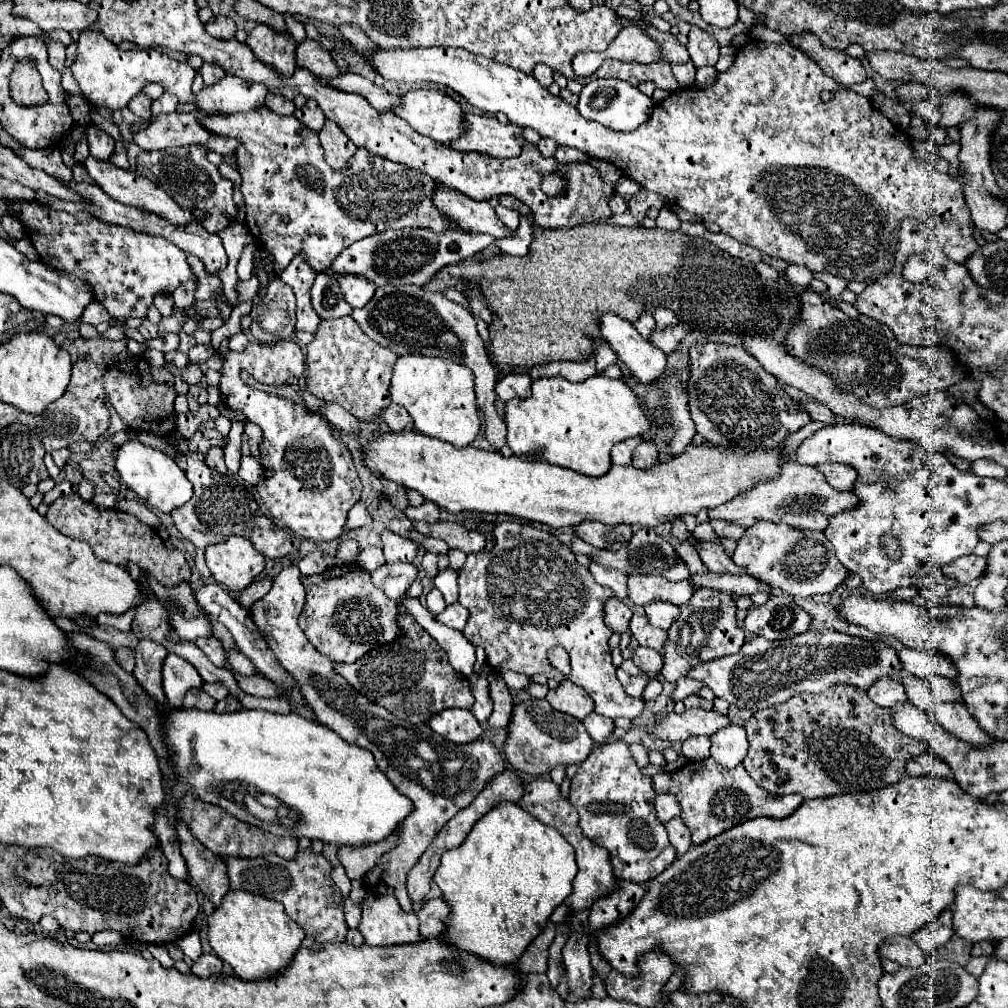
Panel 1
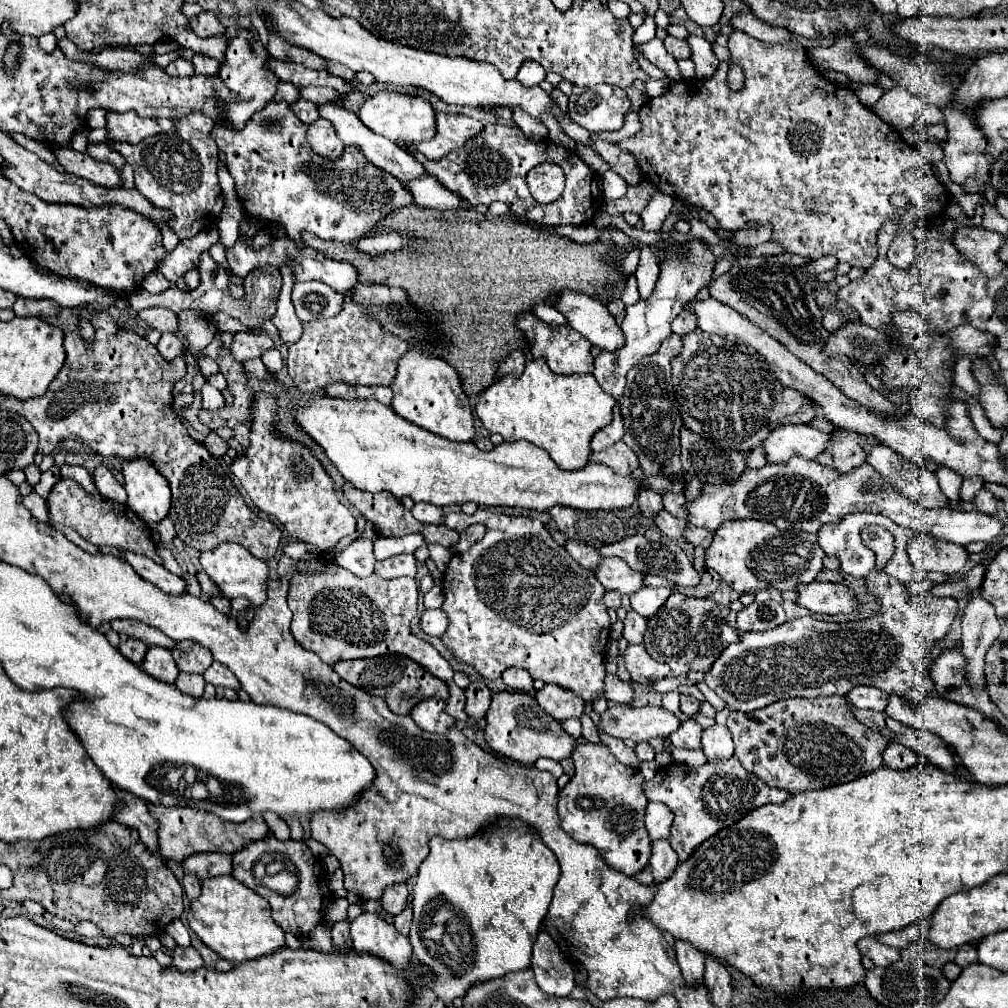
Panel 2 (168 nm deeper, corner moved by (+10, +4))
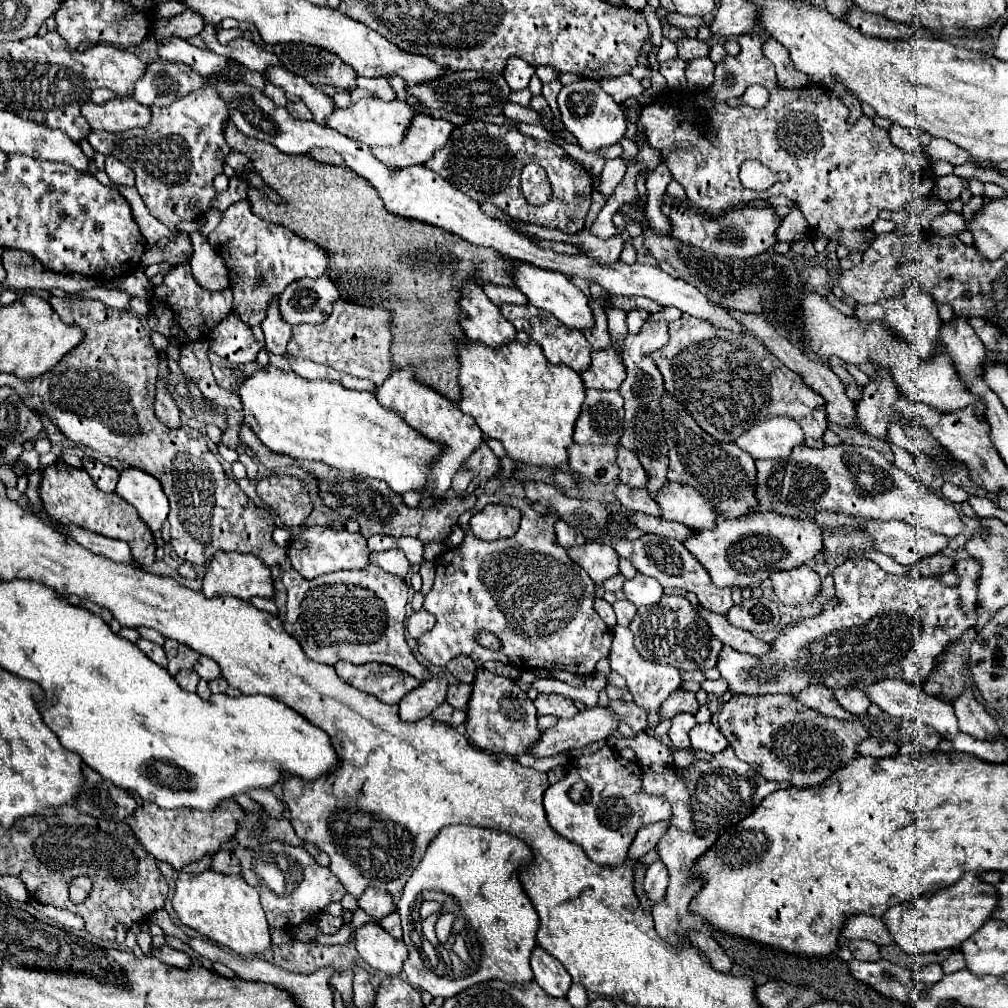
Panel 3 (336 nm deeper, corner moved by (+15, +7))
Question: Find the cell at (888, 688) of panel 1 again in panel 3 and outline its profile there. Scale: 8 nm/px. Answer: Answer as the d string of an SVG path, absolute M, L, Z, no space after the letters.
M840 688L840 690L834 690L834 696L836 696L836 702L846 712L852 712L852 714L858 714L858 716L866 714L866 710L870 706L870 700L858 688Z

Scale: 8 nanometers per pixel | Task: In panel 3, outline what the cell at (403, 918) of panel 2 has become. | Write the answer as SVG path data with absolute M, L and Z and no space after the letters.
M392 912L392 914L388 914L386 918L382 918L380 920L380 926L390 934L390 936L394 936L396 940L400 940L402 938L402 928L400 928L400 916L396 914L396 912Z

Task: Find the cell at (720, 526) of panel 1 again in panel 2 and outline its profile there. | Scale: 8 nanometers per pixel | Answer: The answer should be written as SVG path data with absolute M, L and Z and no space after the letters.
M687 525L685 529L685 537L689 543L693 543L695 547L709 547L709 541L713 541L713 531L709 529L701 529L697 525Z

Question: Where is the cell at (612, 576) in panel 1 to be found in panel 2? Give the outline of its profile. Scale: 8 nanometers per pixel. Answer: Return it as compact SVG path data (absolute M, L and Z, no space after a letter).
M569 539L565 543L565 549L569 551L569 555L575 561L579 561L589 571L595 571L597 569L597 563L601 563L601 555L593 547L589 547L589 545L583 545L583 543L577 543L577 541L571 541Z

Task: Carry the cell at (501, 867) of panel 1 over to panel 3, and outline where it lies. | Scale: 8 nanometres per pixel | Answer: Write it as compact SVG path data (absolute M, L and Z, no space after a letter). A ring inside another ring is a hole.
M448 826L434 838L434 842L430 842L418 868L404 886L400 900L396 902L396 912L402 918L402 940L410 952L408 960L404 962L404 974L414 988L422 988L432 996L450 998L474 984L488 980L524 984L534 978L530 968L530 954L536 946L538 914L518 880L518 870L524 866L524 862L528 862L528 858L530 850L518 838L512 838L500 830L476 826ZM424 892L444 892L458 900L462 916L468 920L480 942L480 962L476 972L450 978L436 976L430 968L424 966L420 950L410 940L412 914Z

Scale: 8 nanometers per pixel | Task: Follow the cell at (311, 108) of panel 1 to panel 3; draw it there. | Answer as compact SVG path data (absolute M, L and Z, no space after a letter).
M288 102L288 106L286 106L286 110L290 112L290 116L294 116L294 118L298 118L298 120L312 120L312 112L304 106L304 104L294 104L294 102Z

